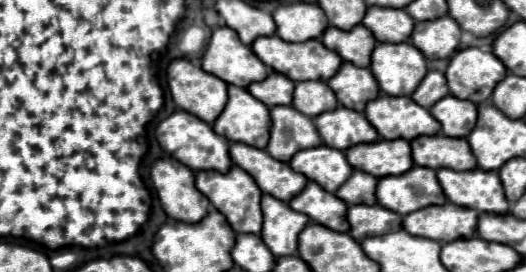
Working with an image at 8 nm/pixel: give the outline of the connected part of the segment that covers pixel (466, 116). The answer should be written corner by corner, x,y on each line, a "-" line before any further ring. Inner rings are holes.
453,95
443,97
429,113
441,123
441,131
447,137
467,137
477,121
477,105
471,101
461,101

